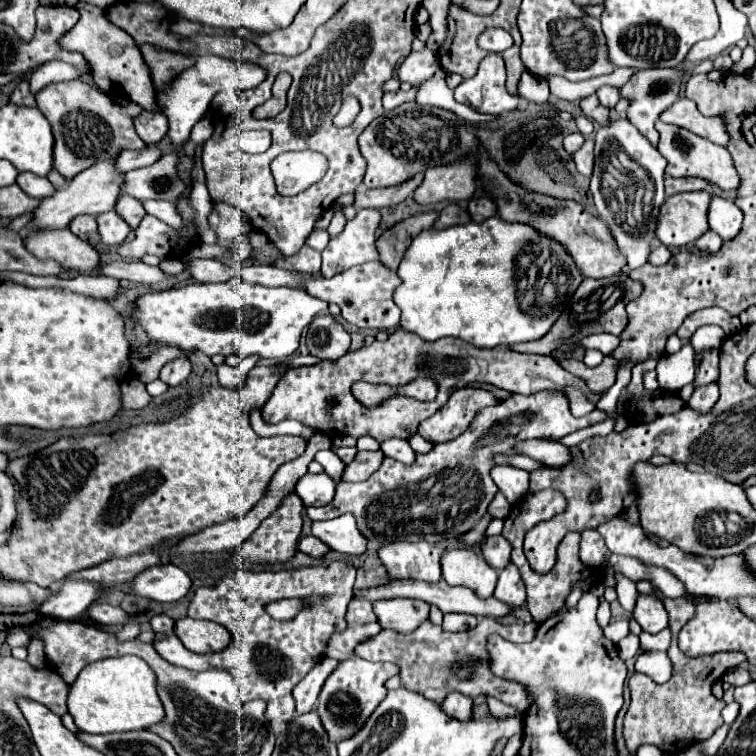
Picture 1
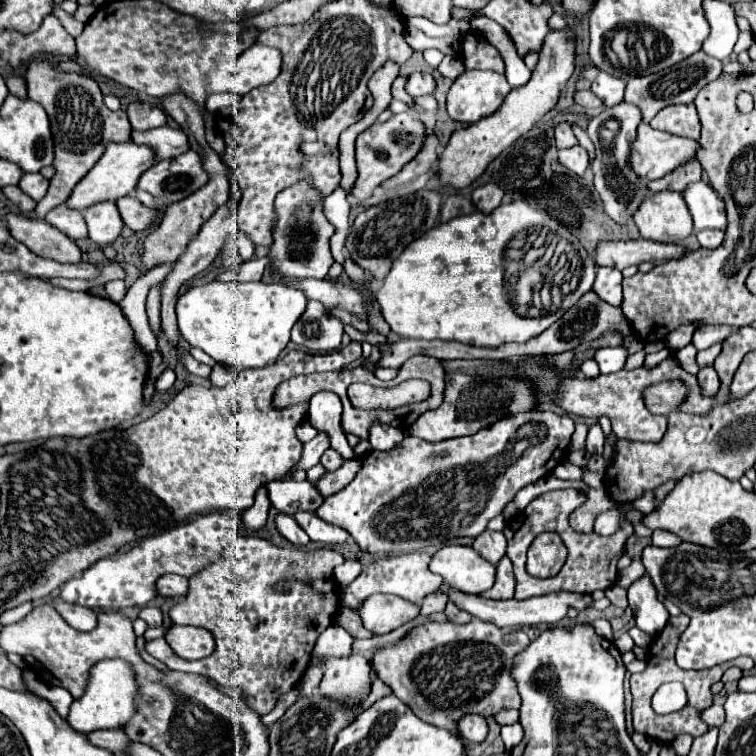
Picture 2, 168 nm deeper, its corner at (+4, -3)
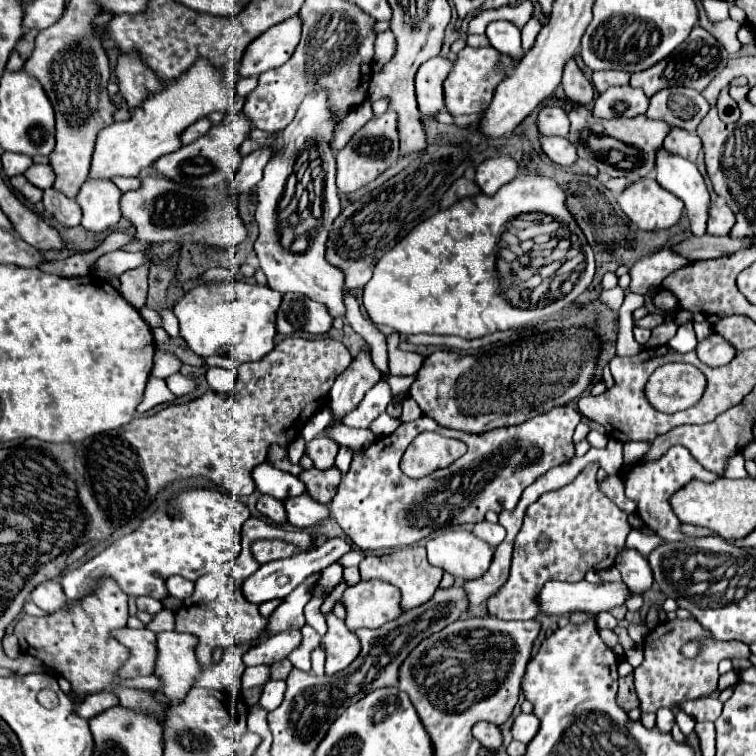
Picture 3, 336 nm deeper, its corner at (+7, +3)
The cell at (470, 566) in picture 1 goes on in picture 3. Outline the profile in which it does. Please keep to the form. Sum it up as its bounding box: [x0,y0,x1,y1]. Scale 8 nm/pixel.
[427,530,493,580]

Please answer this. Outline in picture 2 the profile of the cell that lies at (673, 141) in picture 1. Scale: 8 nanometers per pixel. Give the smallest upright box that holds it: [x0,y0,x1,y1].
[630,124,700,180]

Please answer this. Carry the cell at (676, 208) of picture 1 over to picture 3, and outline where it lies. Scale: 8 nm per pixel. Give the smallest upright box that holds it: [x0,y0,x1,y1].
[617,178,683,230]

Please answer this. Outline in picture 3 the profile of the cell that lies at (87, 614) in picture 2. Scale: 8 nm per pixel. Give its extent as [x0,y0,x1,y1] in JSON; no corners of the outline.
[31,580,67,614]

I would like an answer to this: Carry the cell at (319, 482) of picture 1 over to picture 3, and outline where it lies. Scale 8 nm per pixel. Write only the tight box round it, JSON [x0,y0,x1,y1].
[253,462,305,500]

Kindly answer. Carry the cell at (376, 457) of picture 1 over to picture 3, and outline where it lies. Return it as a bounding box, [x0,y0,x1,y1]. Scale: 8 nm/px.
[297,468,341,504]

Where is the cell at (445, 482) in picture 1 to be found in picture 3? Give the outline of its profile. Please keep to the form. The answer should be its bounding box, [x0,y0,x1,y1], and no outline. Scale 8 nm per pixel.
[331,406,583,552]

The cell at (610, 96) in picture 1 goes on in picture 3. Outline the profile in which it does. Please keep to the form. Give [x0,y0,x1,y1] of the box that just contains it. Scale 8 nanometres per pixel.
[593,70,629,92]

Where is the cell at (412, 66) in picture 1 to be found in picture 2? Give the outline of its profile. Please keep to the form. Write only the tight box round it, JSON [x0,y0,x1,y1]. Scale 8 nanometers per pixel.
[406,72,434,96]

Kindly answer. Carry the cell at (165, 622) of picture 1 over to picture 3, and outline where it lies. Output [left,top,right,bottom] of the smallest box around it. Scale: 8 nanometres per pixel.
[137,596,163,614]

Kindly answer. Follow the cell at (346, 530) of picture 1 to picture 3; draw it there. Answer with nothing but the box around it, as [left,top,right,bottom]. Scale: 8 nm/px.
[283,492,329,528]

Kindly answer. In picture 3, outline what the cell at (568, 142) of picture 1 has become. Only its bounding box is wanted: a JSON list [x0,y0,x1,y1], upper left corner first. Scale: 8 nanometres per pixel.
[537,106,569,136]

